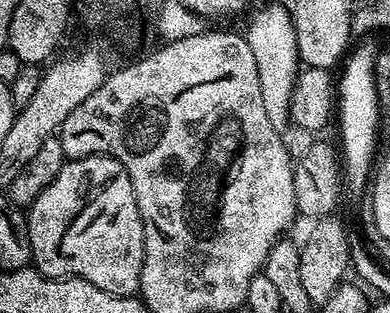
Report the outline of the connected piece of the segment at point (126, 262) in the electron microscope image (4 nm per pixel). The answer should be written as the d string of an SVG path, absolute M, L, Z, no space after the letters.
M112 156L69 159L62 170L58 170L58 178L54 178L54 182L50 182L50 186L46 186L27 209L26 219L35 271L44 276L85 280L98 286L98 290L106 290L115 296L136 296L139 293L144 261L144 227L130 174L126 174L122 162Z

